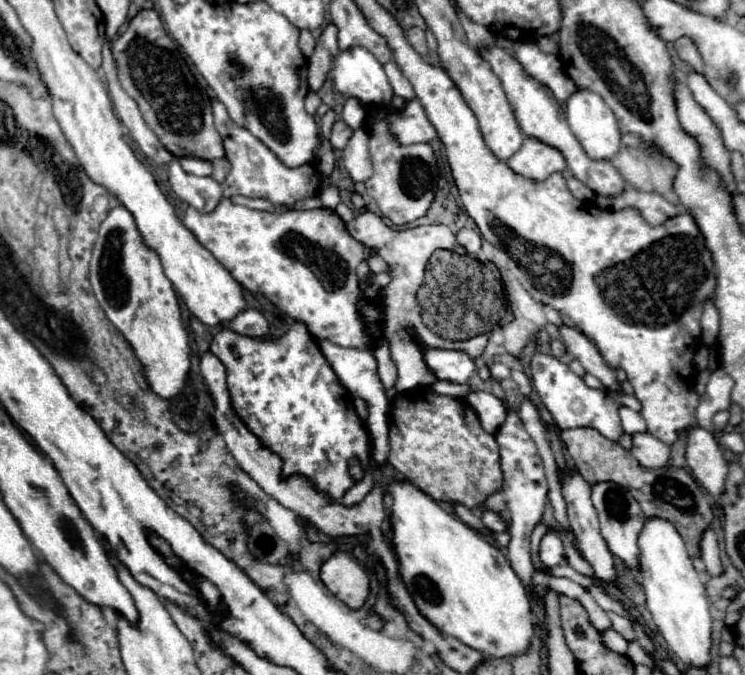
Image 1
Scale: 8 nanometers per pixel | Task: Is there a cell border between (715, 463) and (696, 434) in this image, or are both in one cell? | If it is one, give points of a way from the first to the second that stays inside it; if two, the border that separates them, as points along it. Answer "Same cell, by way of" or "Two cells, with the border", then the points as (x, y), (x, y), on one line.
Same cell, by way of (708, 445)

